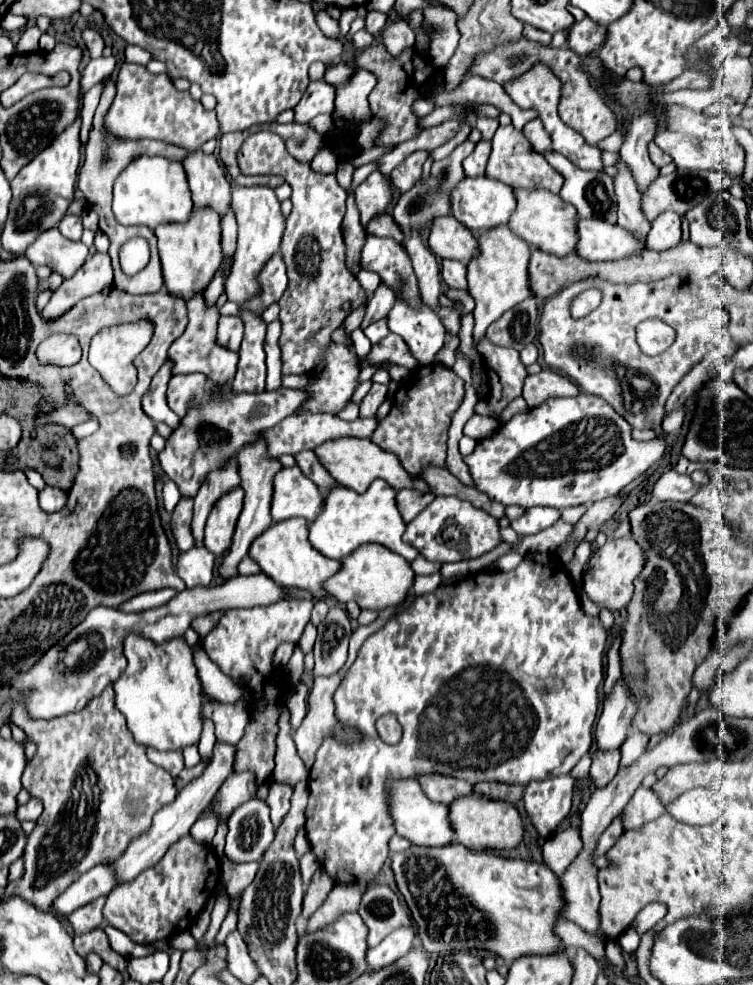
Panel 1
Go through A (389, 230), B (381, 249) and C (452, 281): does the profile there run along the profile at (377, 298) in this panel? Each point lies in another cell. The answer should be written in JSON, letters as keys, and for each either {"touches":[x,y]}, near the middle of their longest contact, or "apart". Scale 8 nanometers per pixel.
{"A":"apart","B":{"touches":[390,288]},"C":"apart"}

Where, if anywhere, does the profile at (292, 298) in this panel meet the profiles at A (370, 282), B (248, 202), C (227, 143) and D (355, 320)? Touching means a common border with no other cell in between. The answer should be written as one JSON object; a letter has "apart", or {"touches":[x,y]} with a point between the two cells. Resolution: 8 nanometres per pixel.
{"A":{"touches":[361,286]},"B":{"touches":[282,234]},"C":{"touches":[239,146]},"D":{"touches":[350,313]}}

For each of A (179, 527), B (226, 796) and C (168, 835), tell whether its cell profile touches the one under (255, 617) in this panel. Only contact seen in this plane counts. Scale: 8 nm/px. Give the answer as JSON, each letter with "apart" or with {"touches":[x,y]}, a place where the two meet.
{"A":"apart","B":{"touches":[249,771]},"C":{"touches":[233,759]}}

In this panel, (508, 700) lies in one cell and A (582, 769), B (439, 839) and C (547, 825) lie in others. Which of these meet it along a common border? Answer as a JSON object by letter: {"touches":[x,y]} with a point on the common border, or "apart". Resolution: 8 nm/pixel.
{"A":{"touches":[578,761]},"B":{"touches":[388,798]},"C":{"touches":[547,778]}}

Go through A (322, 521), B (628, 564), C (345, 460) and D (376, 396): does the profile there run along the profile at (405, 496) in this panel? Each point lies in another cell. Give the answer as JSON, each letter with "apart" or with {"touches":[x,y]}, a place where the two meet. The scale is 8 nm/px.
{"A":{"touches":[398,508]},"B":"apart","C":{"touches":[414,489]},"D":"apart"}

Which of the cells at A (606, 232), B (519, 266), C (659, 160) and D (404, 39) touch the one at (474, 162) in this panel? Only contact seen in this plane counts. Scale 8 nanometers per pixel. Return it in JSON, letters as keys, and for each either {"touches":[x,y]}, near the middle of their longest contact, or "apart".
{"A":"apart","B":"apart","C":"apart","D":"apart"}

